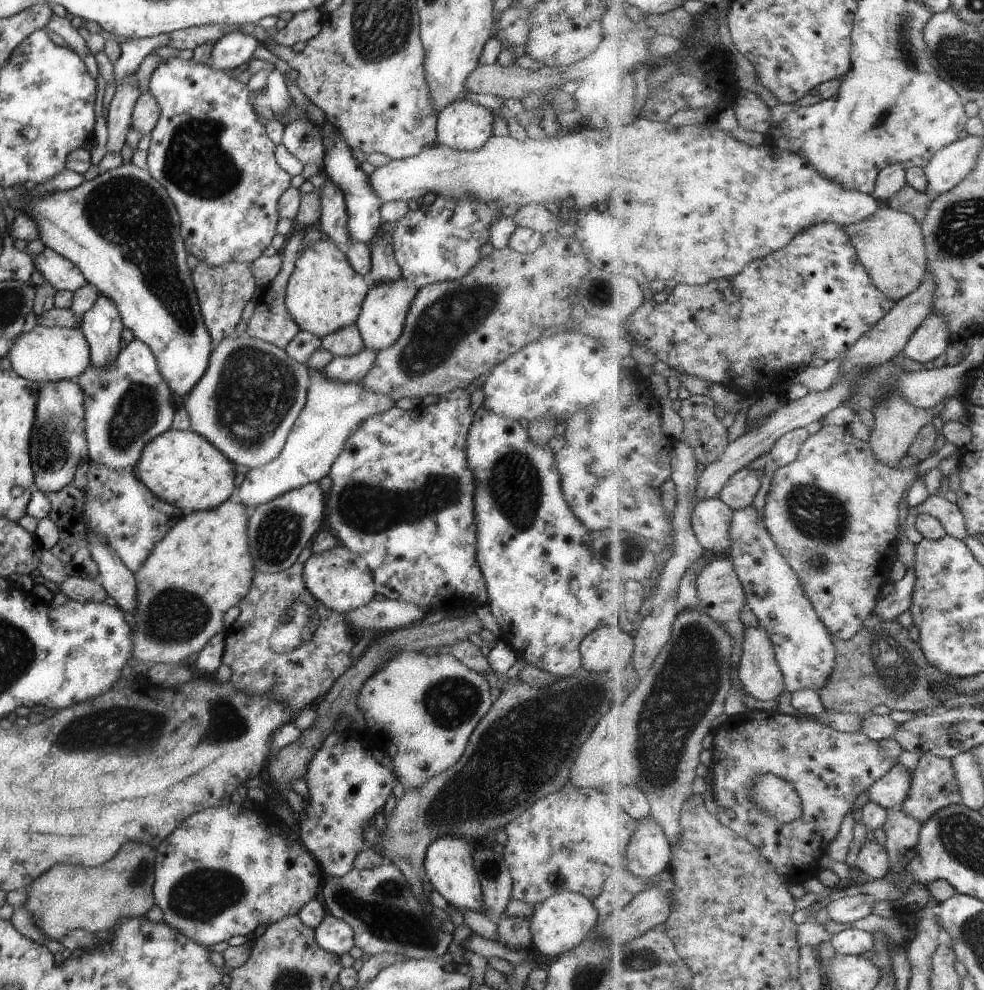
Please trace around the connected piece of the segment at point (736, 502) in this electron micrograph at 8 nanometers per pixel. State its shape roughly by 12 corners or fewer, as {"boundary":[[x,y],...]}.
{"boundary":[[759,470],[736,472],[717,498],[747,509],[761,490]]}

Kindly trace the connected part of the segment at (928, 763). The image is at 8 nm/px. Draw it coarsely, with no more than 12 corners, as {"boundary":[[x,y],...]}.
{"boundary":[[920,756],[899,810],[924,825],[962,802],[952,759]]}

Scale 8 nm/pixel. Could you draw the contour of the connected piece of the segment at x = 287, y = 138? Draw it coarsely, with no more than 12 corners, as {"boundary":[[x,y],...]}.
{"boundary":[[305,119],[284,126],[281,144],[293,161],[323,158],[320,130]]}

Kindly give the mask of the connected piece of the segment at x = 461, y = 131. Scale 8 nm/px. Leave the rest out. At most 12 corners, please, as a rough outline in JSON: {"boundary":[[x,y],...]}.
{"boundary":[[465,99],[436,114],[436,143],[470,151],[492,134],[492,113]]}

